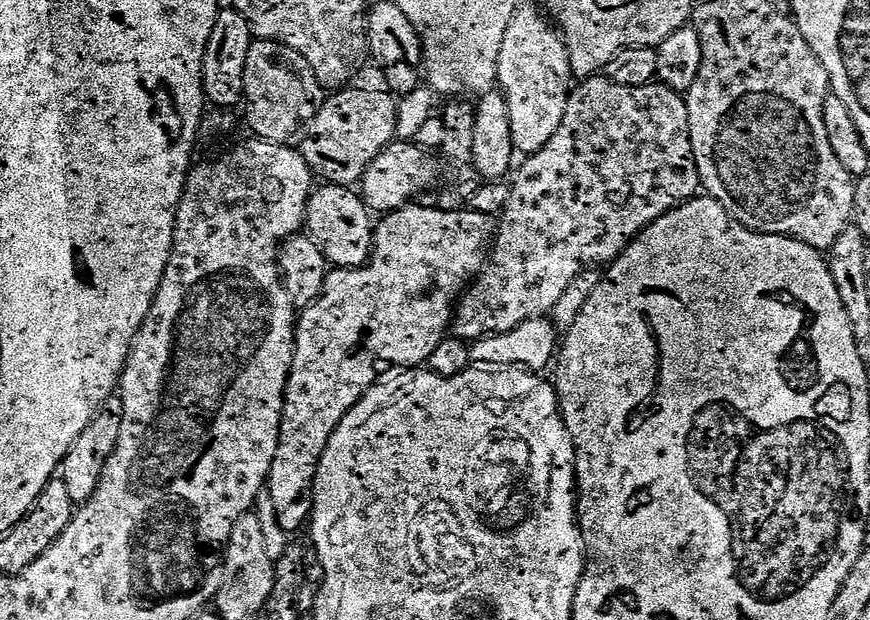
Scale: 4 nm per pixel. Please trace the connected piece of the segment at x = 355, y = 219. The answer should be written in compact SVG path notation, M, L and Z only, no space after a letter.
M325 183L313 191L308 201L306 232L312 235L311 243L319 249L323 259L337 269L361 269L369 262L373 252L374 216L364 205L363 199L354 193L356 192L351 187Z

